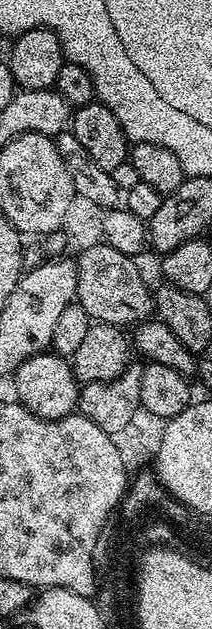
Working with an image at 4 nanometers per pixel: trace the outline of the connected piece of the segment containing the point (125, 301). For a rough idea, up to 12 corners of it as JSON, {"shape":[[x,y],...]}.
{"shape":[[105,242],[80,251],[75,300],[92,321],[153,312],[134,259]]}

